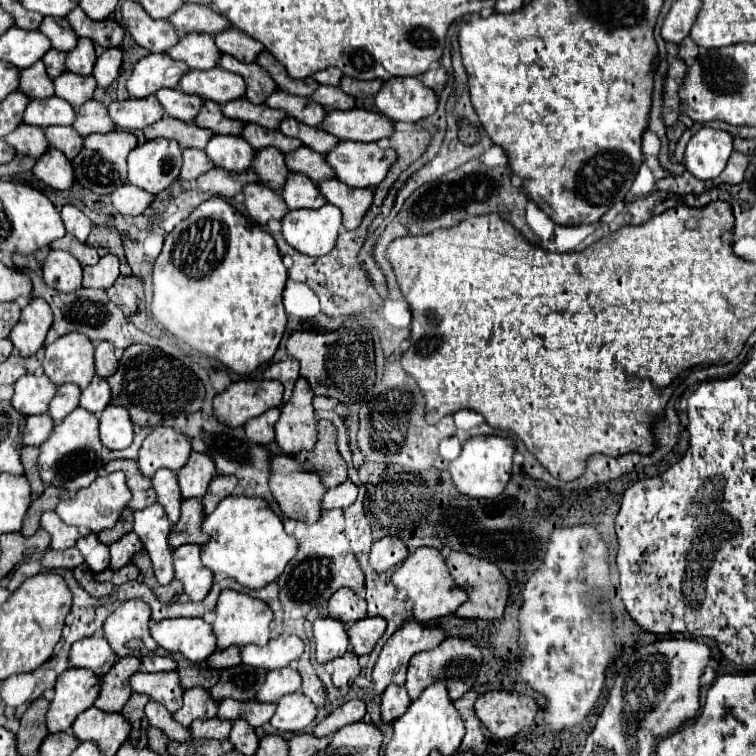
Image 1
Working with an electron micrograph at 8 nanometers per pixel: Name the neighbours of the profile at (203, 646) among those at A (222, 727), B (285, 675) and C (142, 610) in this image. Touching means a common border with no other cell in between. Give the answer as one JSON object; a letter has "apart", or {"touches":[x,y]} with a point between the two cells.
{"A":"apart","B":"apart","C":{"touches":[149,630]}}

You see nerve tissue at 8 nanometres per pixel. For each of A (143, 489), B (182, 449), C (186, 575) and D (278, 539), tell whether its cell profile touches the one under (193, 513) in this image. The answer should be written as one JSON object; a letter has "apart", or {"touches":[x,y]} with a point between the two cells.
{"A":"apart","B":"apart","C":{"touches":[189,543]},"D":{"touches":[204,531]}}

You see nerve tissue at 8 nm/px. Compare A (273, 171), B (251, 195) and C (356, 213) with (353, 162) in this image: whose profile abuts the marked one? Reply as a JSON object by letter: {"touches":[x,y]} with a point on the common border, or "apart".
{"A":"apart","B":"apart","C":{"touches":[352,185]}}

